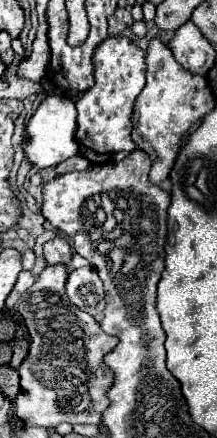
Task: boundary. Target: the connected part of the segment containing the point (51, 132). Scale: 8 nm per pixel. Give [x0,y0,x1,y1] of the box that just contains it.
[23,78,79,168]

